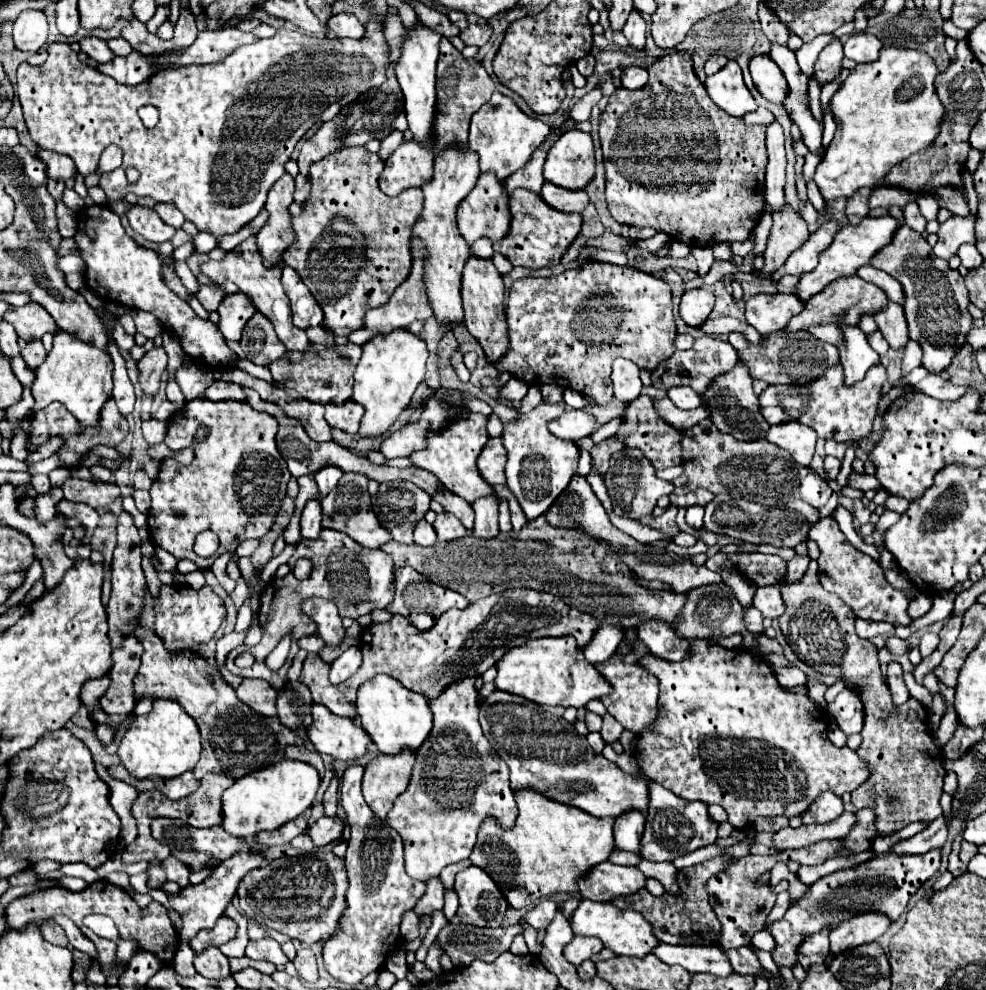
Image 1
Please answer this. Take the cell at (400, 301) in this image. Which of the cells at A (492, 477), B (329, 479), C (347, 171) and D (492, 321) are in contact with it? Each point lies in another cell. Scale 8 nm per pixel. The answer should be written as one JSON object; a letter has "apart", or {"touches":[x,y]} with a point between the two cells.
{"A":"apart","B":"apart","C":{"touches":[391,295]},"D":"apart"}

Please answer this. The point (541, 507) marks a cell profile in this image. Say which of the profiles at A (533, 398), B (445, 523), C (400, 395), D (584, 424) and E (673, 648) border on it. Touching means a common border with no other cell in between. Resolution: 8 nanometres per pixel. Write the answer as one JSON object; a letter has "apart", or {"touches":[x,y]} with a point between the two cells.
{"A":{"touches":[531,409]},"B":"apart","C":"apart","D":{"touches":[554,434]},"E":"apart"}

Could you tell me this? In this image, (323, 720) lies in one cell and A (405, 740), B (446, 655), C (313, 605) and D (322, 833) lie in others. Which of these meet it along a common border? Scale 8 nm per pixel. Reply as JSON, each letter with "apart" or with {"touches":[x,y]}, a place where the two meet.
{"A":{"touches":[365,731]},"B":{"touches":[333,712]},"C":"apart","D":"apart"}

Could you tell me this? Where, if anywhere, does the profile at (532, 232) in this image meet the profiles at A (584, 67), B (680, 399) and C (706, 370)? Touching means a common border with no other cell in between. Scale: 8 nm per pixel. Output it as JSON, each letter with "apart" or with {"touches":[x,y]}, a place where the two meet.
{"A":"apart","B":"apart","C":"apart"}

